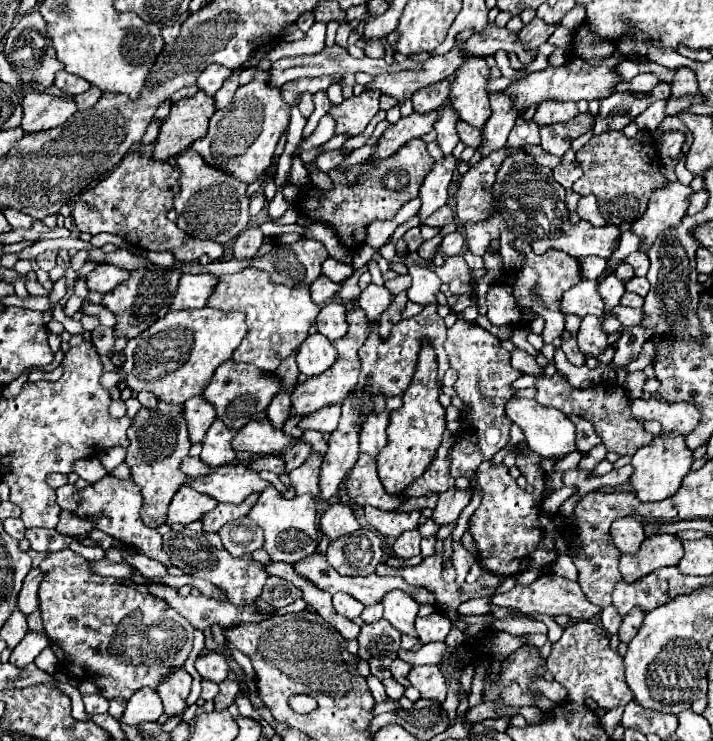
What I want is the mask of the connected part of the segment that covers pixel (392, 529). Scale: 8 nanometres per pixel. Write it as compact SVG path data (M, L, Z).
M366 506L364 516L368 524L376 528L382 536L398 538L402 532L418 528L420 512L384 512L374 506Z

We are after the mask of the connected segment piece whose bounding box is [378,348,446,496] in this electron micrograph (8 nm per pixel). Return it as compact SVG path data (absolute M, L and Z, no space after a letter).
M422 348L416 364L416 372L412 376L410 388L404 392L404 406L390 414L388 422L388 444L378 454L378 476L384 488L400 496L408 484L422 476L428 464L436 458L442 436L446 432L444 408L438 402L440 388L436 382L436 360L432 348Z

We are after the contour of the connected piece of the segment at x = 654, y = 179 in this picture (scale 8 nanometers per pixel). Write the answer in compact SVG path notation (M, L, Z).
M604 132L592 136L592 140L576 152L582 164L582 178L574 182L572 190L580 196L598 196L598 206L608 224L620 226L624 222L638 220L648 206L648 198L656 188L666 186L666 178L660 172L660 158L656 142L650 132L638 132L634 138L626 138L620 132Z

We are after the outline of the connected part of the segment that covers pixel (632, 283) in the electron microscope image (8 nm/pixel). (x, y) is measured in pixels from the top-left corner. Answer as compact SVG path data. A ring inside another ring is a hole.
M638 276L626 280L624 286L626 286L626 292L634 292L634 294L640 294L640 296L646 296L646 292L650 290L648 278L638 278Z

